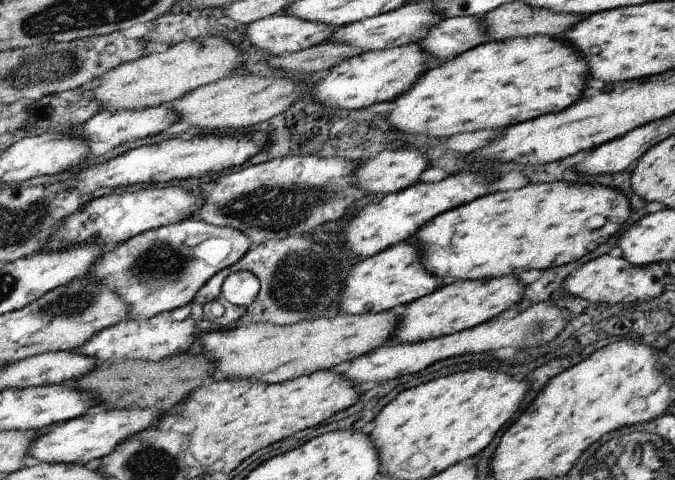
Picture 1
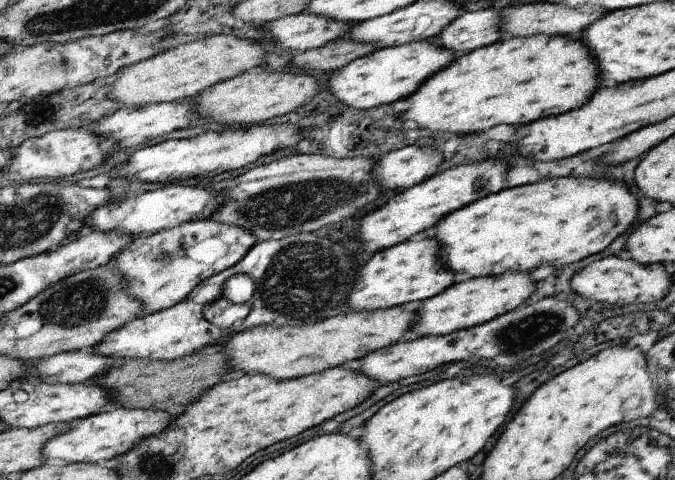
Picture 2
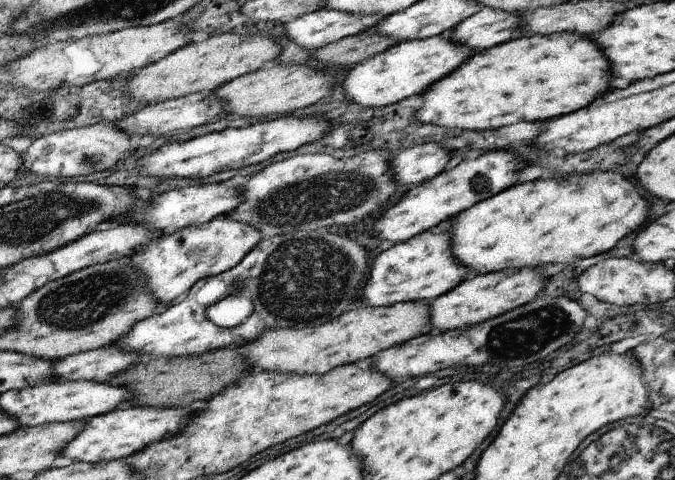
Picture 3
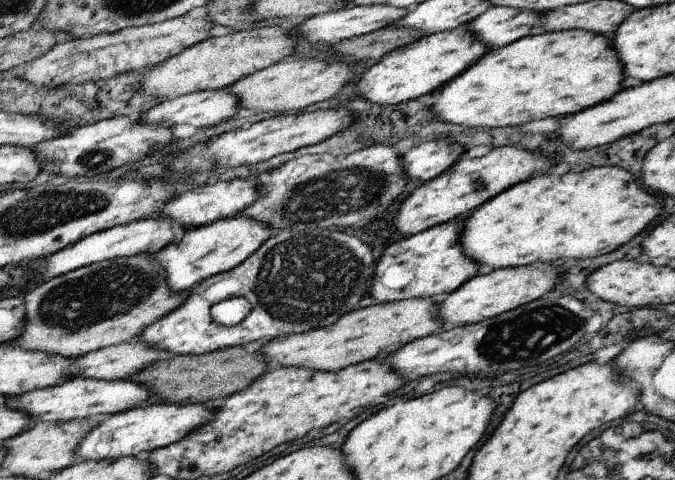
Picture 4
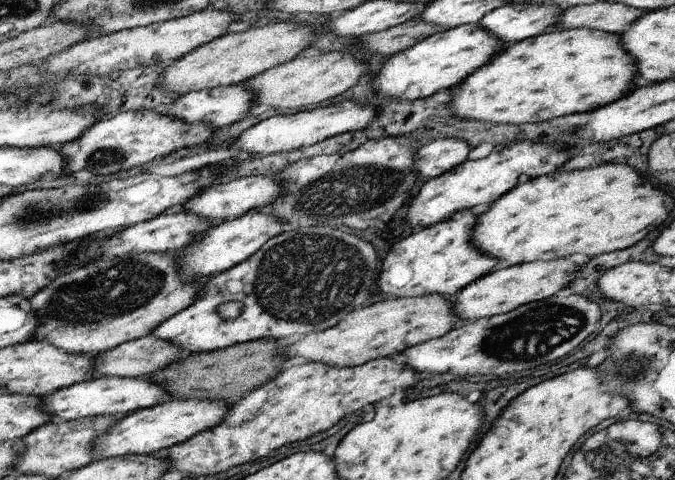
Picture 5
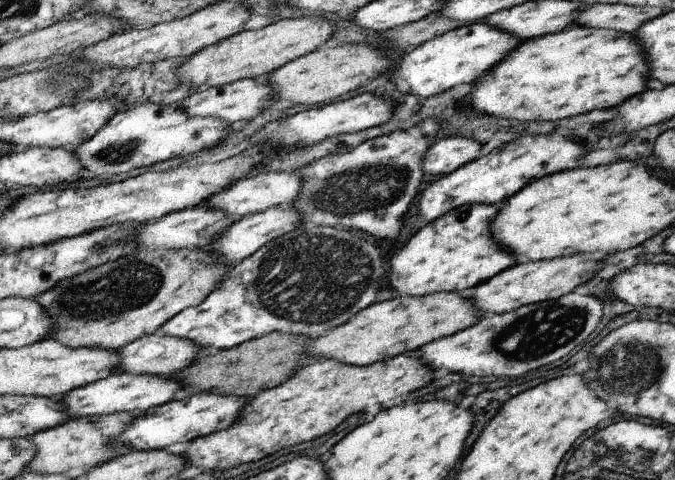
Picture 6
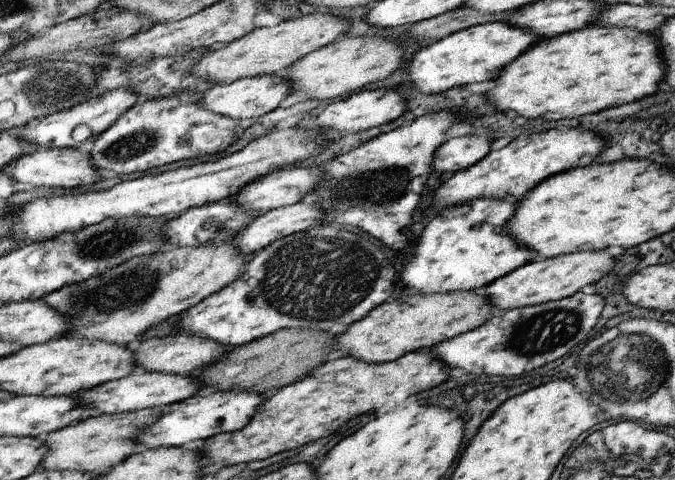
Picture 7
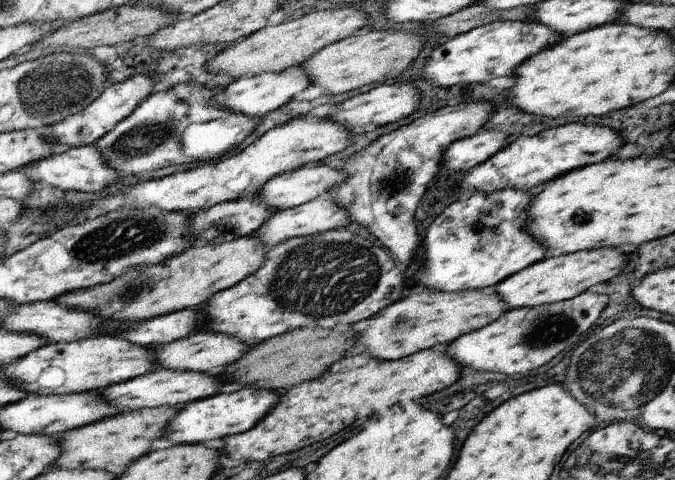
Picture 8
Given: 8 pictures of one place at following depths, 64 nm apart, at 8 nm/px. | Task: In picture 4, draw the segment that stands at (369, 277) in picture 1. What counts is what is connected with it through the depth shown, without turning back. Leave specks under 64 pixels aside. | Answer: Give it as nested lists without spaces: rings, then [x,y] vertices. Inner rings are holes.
[[[458,217],[412,236],[402,238],[385,248],[375,264],[369,297],[378,303],[397,302],[409,298],[434,298],[453,293],[469,278],[477,275],[477,263],[465,258],[459,246],[464,217]]]

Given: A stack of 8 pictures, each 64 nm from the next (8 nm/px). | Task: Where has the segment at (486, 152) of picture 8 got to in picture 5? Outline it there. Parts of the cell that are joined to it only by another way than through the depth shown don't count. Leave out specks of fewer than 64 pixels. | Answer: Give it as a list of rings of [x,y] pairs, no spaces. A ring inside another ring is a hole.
[[[442,138],[419,146],[413,154],[413,170],[421,180],[431,179],[467,160],[471,147],[457,138]]]

